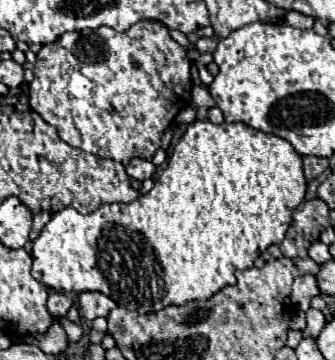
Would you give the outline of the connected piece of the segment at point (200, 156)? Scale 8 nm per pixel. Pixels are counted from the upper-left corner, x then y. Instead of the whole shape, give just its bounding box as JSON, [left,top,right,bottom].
[32,121,306,313]

